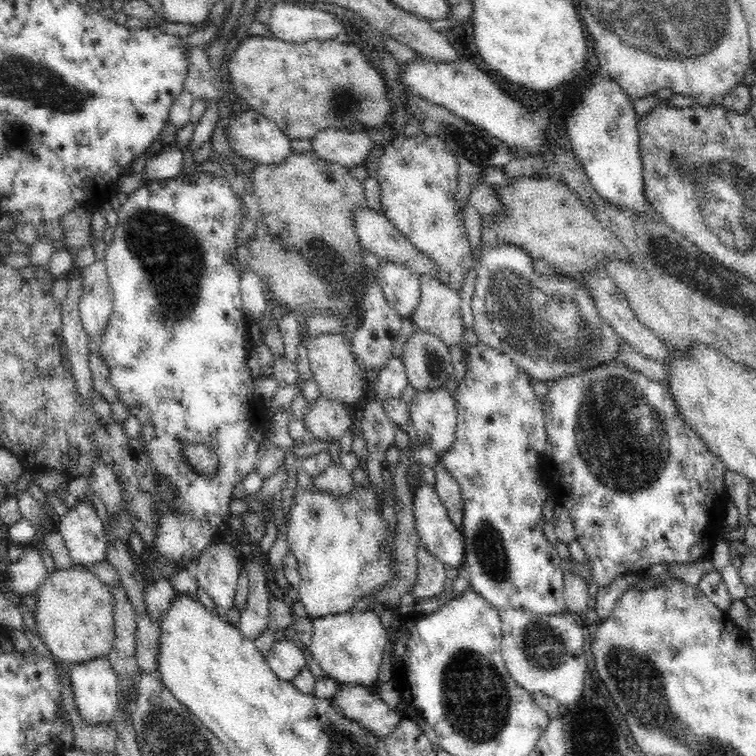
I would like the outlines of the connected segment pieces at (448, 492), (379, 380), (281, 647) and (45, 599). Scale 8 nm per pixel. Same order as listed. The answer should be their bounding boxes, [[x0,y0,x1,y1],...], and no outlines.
[[433,460,464,528],[371,357,409,404],[266,640,306,681],[35,566,115,666]]

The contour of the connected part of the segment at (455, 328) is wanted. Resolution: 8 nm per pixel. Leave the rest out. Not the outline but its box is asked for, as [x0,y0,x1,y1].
[411,275,464,352]

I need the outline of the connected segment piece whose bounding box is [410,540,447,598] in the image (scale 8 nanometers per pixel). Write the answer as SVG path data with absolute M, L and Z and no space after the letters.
M421 540L417 550L417 565L417 583L410 592L414 597L430 598L445 590L447 566L430 554Z

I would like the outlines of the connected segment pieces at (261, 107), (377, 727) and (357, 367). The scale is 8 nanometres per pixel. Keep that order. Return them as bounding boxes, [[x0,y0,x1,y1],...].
[[229,37,396,140],[332,684,406,736],[307,334,366,405]]

